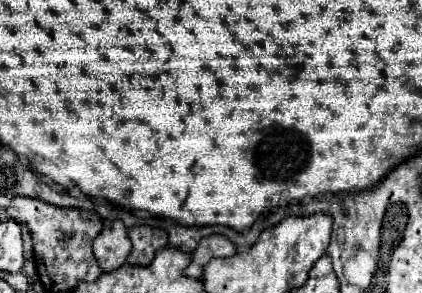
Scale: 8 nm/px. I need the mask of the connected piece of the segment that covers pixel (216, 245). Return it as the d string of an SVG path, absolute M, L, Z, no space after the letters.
M210 235L204 237L194 255L192 255L192 263L186 267L186 275L188 277L202 277L204 265L212 259L212 257L232 257L236 253L236 245L232 241L228 241L224 235Z

